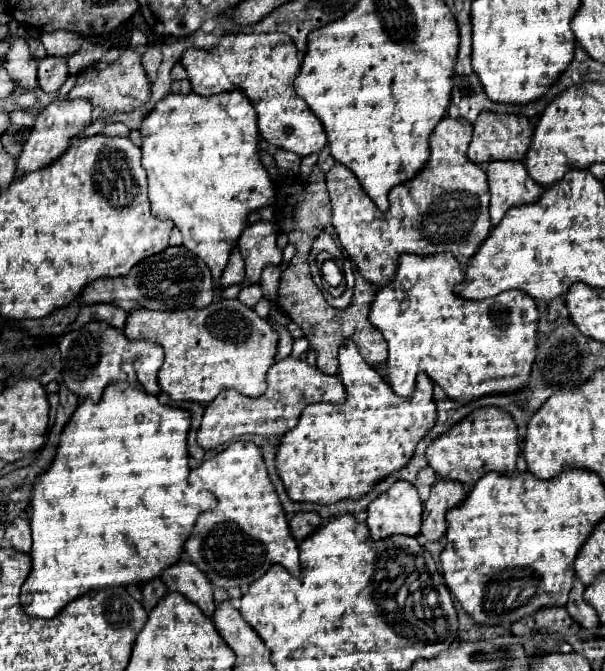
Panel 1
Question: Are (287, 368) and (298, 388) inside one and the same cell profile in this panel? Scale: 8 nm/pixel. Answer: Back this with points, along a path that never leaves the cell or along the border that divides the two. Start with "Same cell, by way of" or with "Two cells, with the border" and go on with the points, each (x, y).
Same cell, by way of (296, 365)

